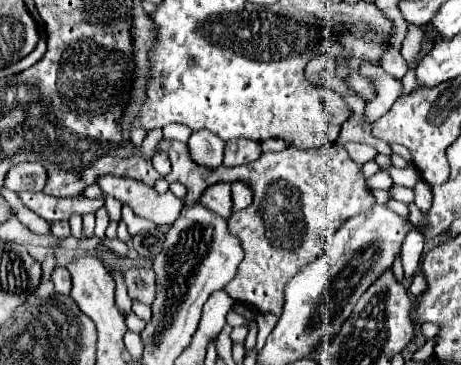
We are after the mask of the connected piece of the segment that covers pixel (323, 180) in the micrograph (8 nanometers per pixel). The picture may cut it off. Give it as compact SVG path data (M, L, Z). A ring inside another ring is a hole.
M161 140L157 144L157 152L165 152L171 160L173 170L165 176L167 182L181 182L185 184L189 190L189 201L183 201L185 206L194 206L197 204L199 194L213 182L245 182L251 190L253 190L253 203L246 209L234 212L228 220L229 231L235 236L241 238L243 250L245 250L245 258L239 264L237 276L223 288L229 296L233 296L235 302L241 304L249 304L255 306L257 312L269 312L275 316L281 316L283 310L283 290L287 286L287 282L305 266L315 262L321 254L323 254L323 246L325 246L325 238L329 234L335 234L341 224L355 216L361 214L365 210L371 210L371 206L375 204L373 194L367 190L365 180L361 178L361 166L357 166L355 162L349 160L345 150L337 150L337 156L341 158L333 158L329 154L329 148L313 148L313 150L295 150L295 148L285 148L281 152L269 152L269 154L261 154L255 162L249 162L245 166L217 166L217 168L207 168L201 166L197 162L191 160L189 156L189 148L185 142L177 142L177 140Z

